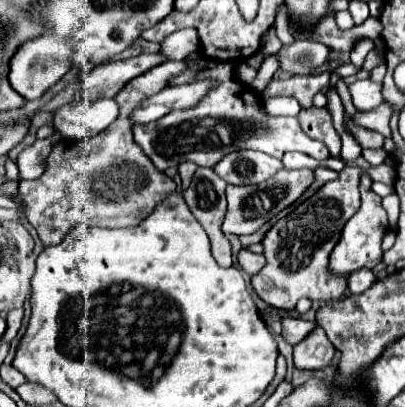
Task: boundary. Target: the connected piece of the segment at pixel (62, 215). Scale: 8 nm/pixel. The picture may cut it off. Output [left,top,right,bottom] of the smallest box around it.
[18,61,190,247]

